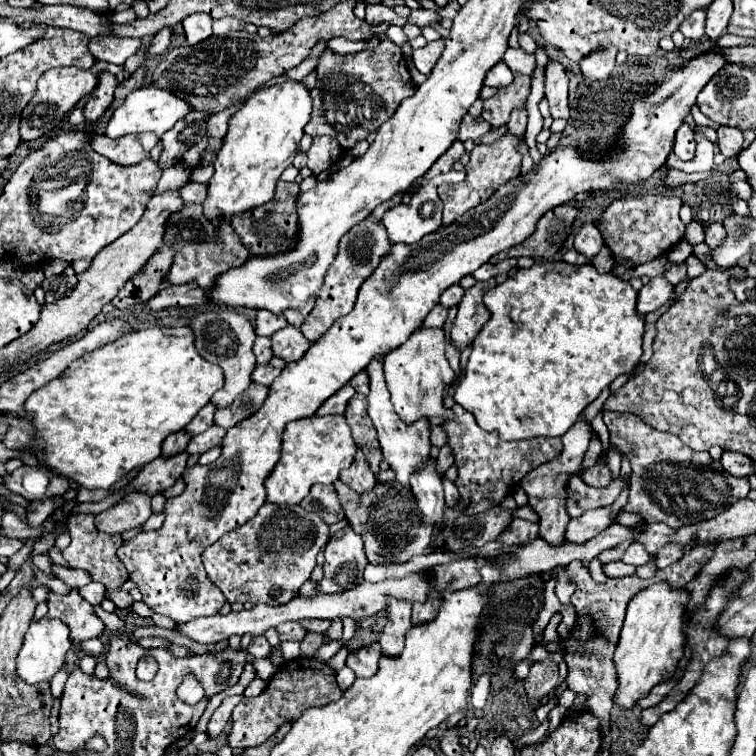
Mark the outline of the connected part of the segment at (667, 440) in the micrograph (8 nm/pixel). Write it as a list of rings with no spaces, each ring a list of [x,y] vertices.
[[[603,413],[603,421],[609,427],[611,443],[617,445],[631,461],[631,487],[627,511],[643,515],[645,523],[663,521],[673,529],[683,525],[711,519],[723,511],[723,505],[745,499],[751,491],[745,477],[733,477],[723,471],[719,461],[707,459],[707,453],[687,449],[679,437],[667,431],[653,429],[641,417],[633,413]]]

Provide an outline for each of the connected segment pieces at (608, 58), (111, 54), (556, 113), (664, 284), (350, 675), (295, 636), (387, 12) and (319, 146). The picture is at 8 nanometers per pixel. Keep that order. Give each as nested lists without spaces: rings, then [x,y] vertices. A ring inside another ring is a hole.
[[[605,47],[599,49],[591,55],[587,55],[579,65],[581,65],[581,73],[587,81],[603,81],[611,75],[613,71],[613,63],[615,63],[615,49],[613,47]]]
[[[93,37],[89,43],[89,51],[93,53],[93,57],[113,65],[123,65],[139,49],[141,39],[133,37]]]
[[[549,59],[545,67],[545,97],[549,99],[553,119],[569,119],[567,83],[569,77],[565,67],[559,61]]]
[[[663,275],[661,277],[653,277],[639,291],[639,299],[637,299],[639,313],[647,315],[651,311],[657,311],[661,305],[665,305],[673,297],[673,291],[675,291],[675,287]]]
[[[343,667],[341,671],[337,671],[337,683],[339,683],[339,687],[345,691],[351,683],[355,681],[355,673],[349,669],[349,667]]]
[[[291,621],[291,625],[287,625],[287,623],[277,625],[277,633],[279,633],[281,641],[297,641],[297,643],[301,643],[307,637],[307,629],[301,623],[293,623],[293,621]]]
[[[367,5],[367,17],[365,17],[365,21],[371,23],[371,25],[377,25],[381,21],[387,21],[391,25],[395,23],[395,25],[401,25],[401,27],[407,23],[407,19],[399,17],[393,9],[389,9],[385,5]]]
[[[327,135],[313,137],[313,145],[307,151],[307,167],[313,171],[313,175],[319,175],[331,167],[343,155],[343,151],[345,149],[339,145],[339,141],[329,139]]]

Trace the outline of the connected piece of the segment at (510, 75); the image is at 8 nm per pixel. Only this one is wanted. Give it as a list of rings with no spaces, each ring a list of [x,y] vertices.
[[[505,63],[495,65],[495,69],[491,69],[491,73],[487,73],[485,77],[485,85],[491,87],[507,87],[511,85],[511,81],[515,81],[515,73]]]

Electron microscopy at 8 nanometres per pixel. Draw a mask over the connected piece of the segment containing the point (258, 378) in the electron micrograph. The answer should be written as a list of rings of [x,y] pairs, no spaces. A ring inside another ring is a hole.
[[[257,365],[255,371],[253,371],[253,375],[251,375],[251,379],[253,379],[255,383],[261,383],[261,385],[267,385],[267,387],[269,387],[279,373],[281,373],[281,371],[275,369],[275,367],[271,367],[271,365]]]

